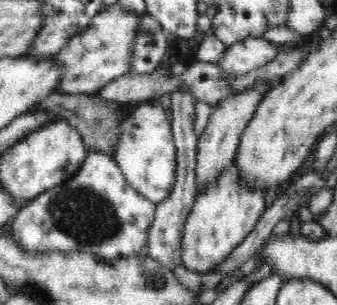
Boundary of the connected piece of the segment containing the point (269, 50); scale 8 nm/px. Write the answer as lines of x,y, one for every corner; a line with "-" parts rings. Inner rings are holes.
264,38
243,39
242,43
227,46
223,56
215,65
225,73
244,75
271,62
280,52
281,47

